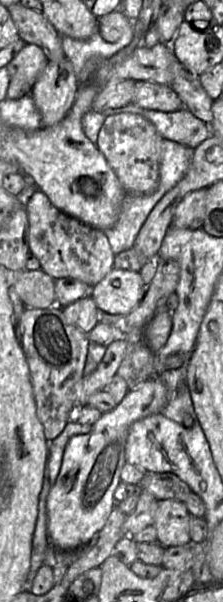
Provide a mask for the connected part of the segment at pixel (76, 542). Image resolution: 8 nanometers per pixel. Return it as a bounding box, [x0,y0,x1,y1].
[46,377,168,550]

